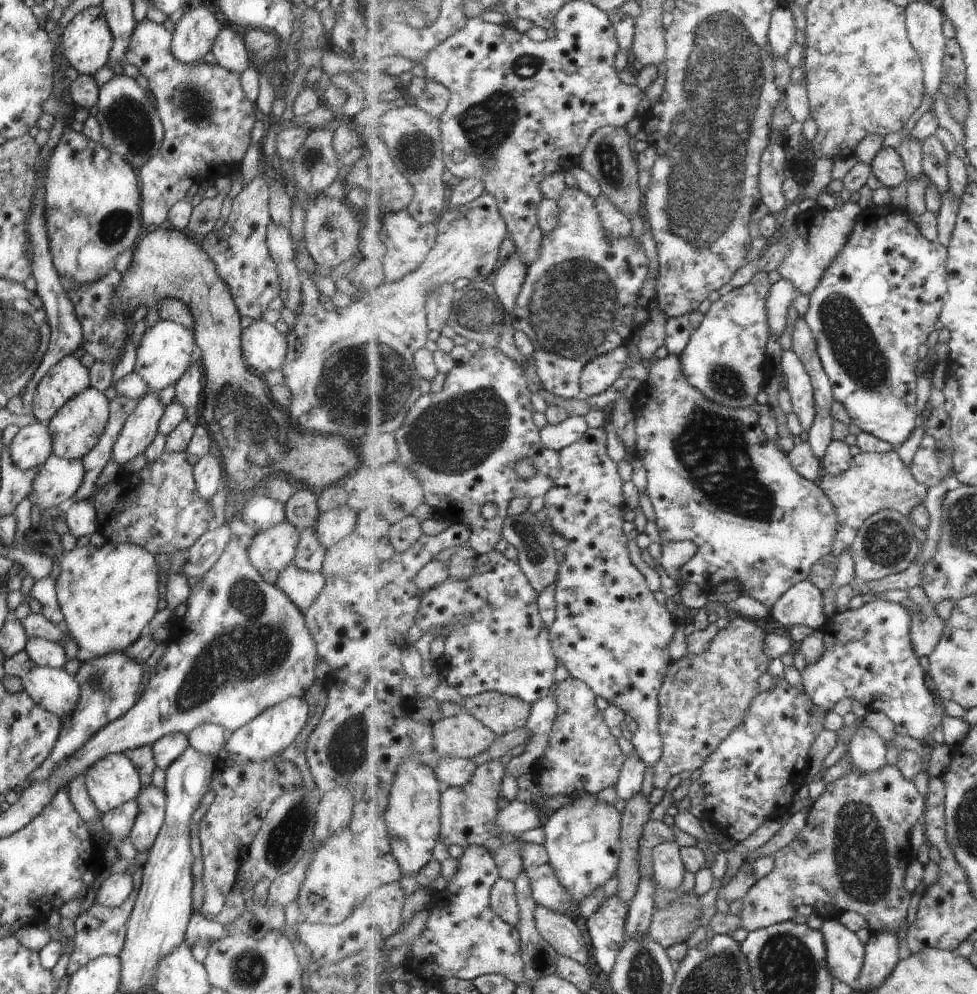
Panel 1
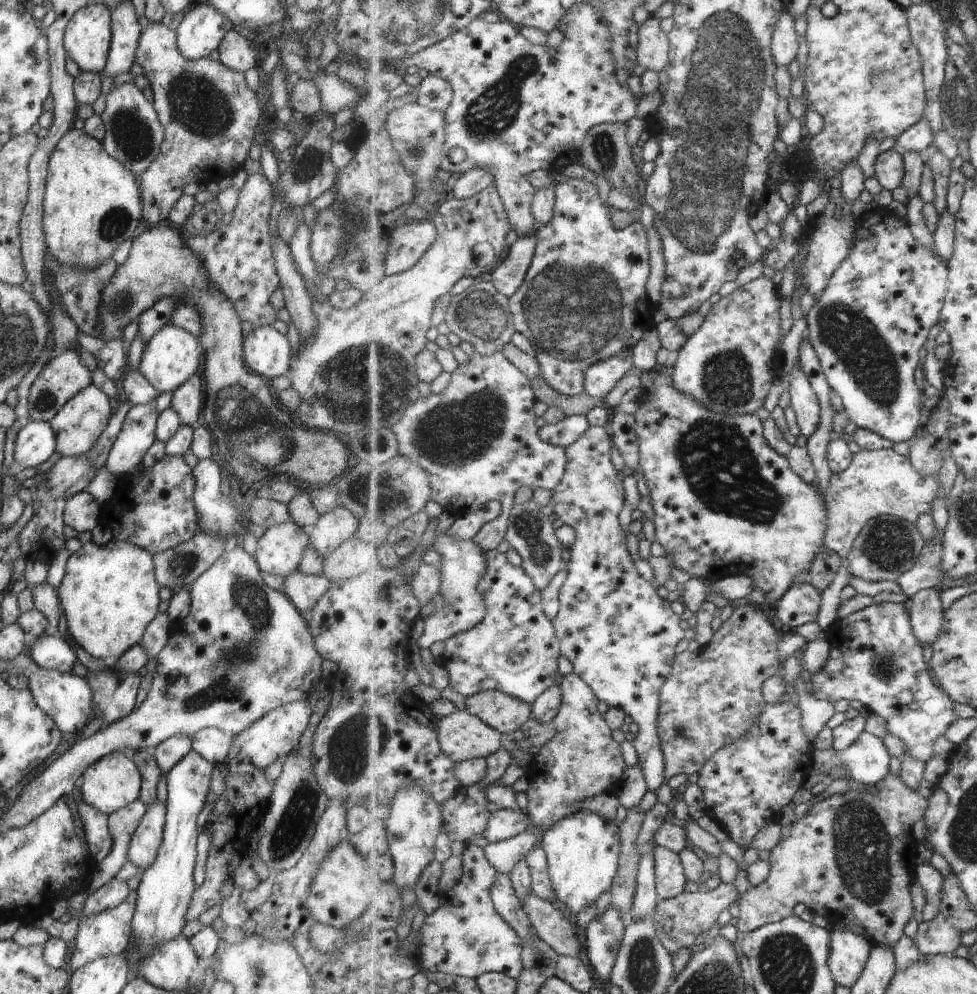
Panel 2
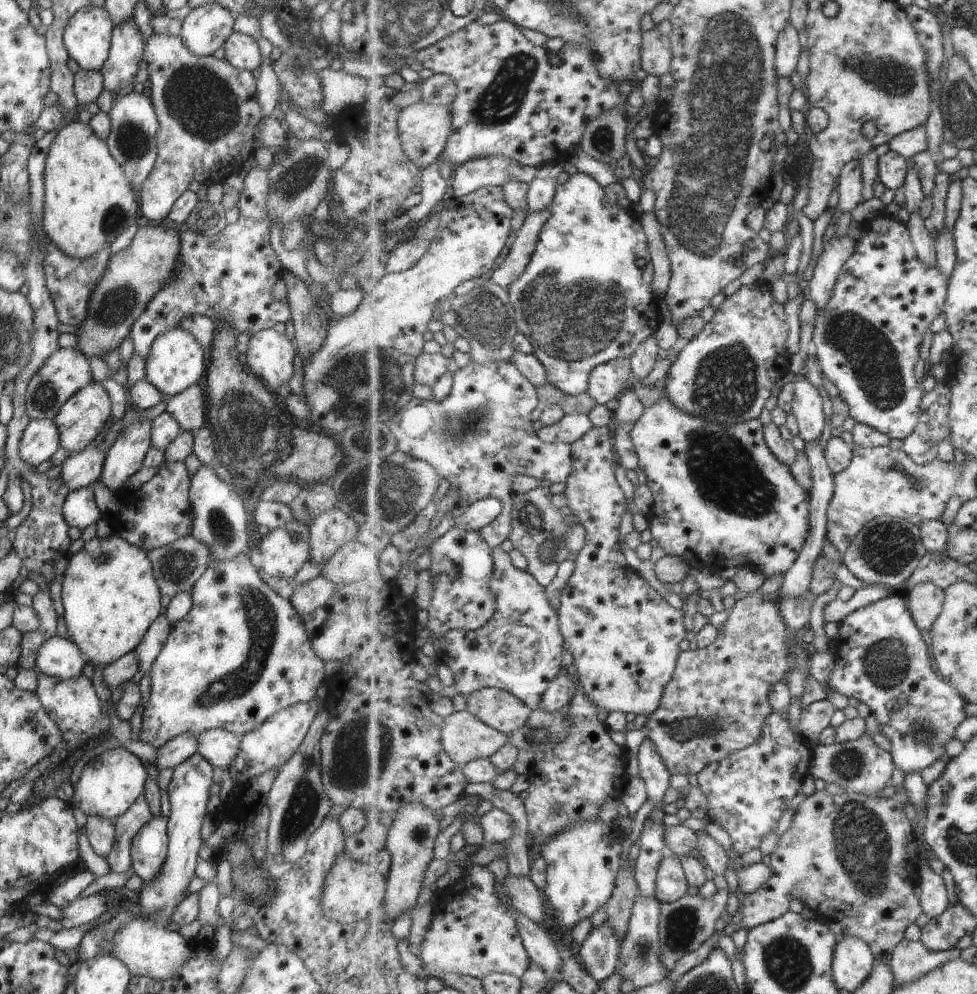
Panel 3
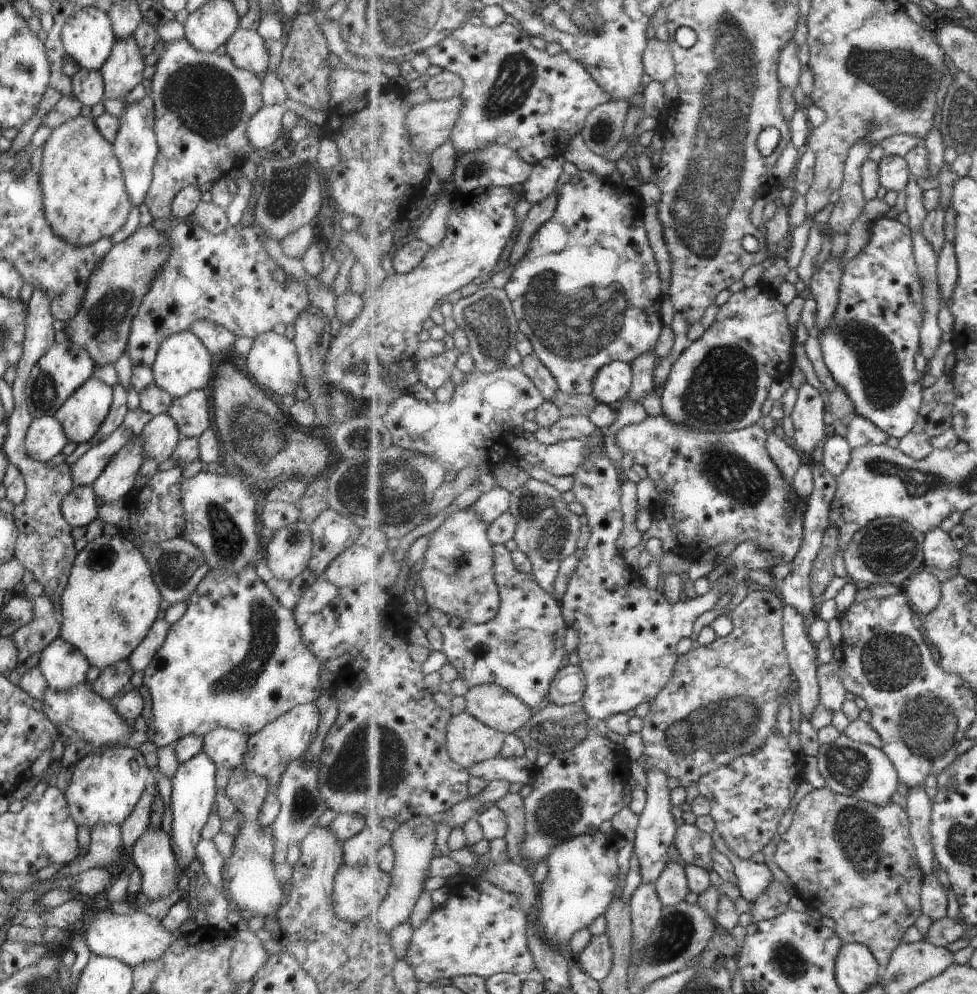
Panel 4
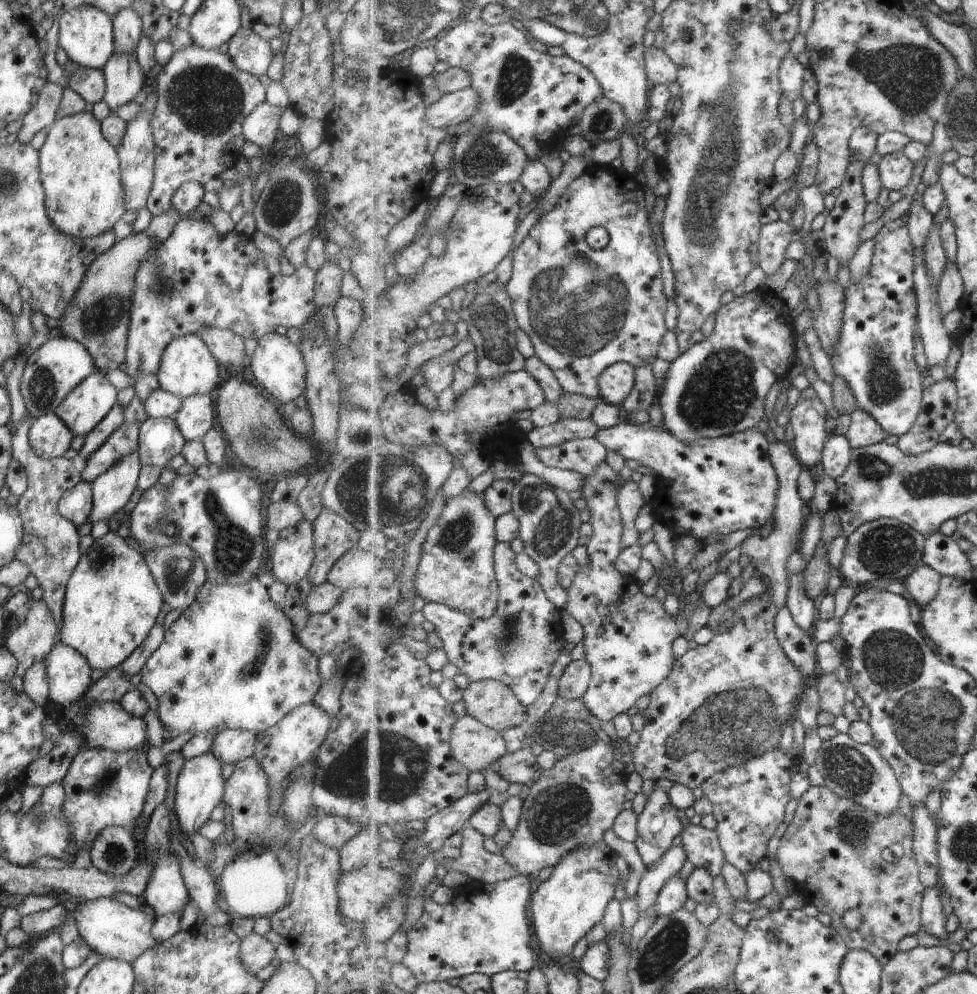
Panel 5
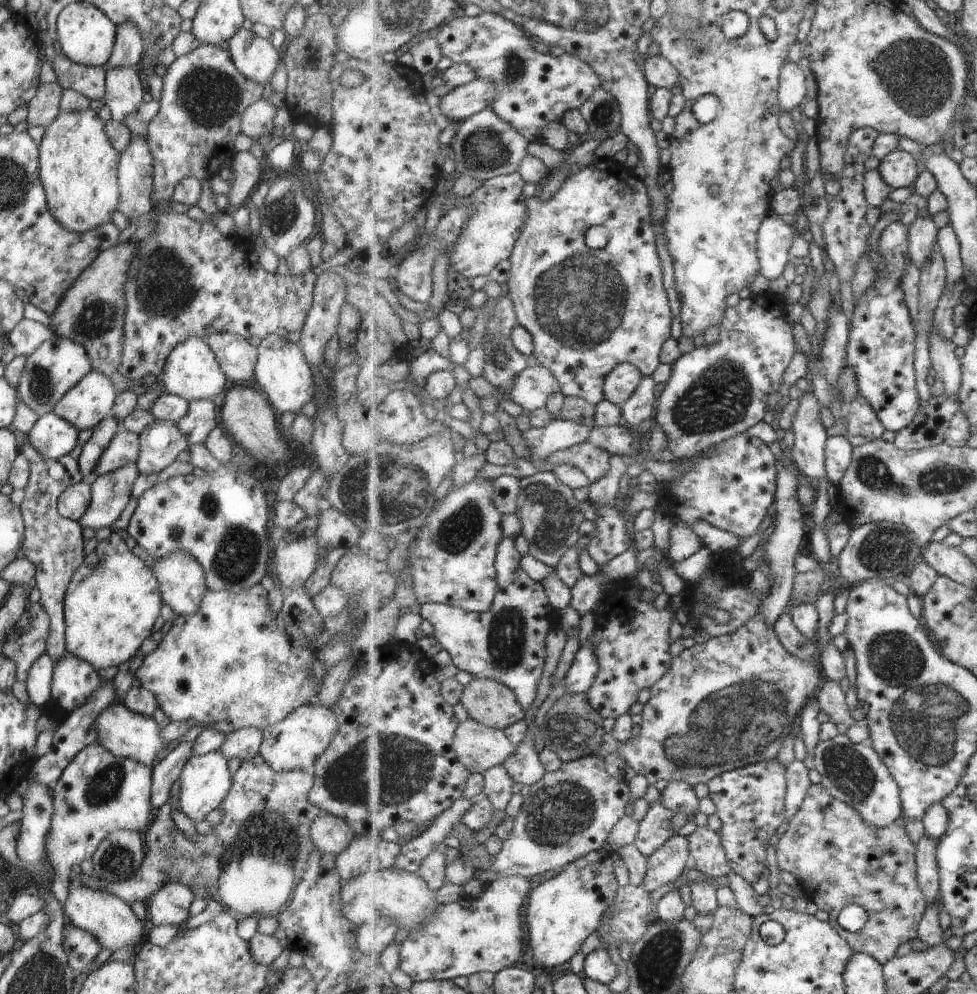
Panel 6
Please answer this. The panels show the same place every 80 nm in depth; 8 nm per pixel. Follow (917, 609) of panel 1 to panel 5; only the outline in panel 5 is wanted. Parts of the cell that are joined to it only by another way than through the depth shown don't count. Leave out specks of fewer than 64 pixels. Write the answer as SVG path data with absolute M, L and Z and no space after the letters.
M923 564L906 579L905 586L921 609L939 595L941 578L939 572Z

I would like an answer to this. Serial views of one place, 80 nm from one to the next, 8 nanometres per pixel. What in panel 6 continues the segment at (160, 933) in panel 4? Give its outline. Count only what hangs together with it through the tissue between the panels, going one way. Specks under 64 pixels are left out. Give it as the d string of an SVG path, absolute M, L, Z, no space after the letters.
M73 874L70 878L69 884L67 884L65 902L63 902L62 906L69 922L75 924L77 928L89 932L99 942L101 949L108 950L110 953L124 946L134 946L134 950L136 950L141 942L145 940L149 926L147 920L141 922L133 914L130 906L117 896L83 886L81 880L79 880L79 875Z

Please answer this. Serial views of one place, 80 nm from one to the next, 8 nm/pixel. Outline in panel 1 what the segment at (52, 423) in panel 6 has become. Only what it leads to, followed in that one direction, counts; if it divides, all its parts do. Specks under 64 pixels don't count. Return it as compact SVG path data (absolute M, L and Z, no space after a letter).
M45 422L19 429L8 450L11 463L21 471L43 464L51 456L51 436Z

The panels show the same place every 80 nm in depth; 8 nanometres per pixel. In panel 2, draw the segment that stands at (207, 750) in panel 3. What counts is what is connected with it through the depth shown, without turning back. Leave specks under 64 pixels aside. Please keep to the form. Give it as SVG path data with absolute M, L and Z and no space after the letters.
M203 728L192 736L191 749L215 766L225 762L231 742L231 735L215 728Z

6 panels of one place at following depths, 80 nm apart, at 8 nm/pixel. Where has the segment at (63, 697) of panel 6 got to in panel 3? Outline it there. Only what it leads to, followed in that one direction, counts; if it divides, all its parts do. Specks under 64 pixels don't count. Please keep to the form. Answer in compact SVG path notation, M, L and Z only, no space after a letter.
M56 635L37 648L35 668L59 682L80 675L86 663L81 652L69 640Z

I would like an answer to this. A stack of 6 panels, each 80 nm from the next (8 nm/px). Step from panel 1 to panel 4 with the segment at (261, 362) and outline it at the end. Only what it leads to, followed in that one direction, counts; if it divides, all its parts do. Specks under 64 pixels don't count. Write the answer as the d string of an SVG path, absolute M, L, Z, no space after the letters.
M273 331L253 338L246 364L257 386L271 390L277 396L293 394L301 374L295 344Z

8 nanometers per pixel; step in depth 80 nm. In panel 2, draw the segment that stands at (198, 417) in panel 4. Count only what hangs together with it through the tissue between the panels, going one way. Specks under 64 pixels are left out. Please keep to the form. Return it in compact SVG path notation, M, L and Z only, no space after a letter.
M197 374L173 390L169 408L179 416L180 425L197 426L201 413L201 380Z

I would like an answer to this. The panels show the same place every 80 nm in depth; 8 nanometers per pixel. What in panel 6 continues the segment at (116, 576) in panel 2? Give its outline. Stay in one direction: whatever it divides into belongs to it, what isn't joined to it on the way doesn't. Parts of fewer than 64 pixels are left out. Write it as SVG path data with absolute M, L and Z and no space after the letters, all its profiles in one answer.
M111 532L109 538L97 542L97 545L79 564L67 584L63 602L65 649L68 654L87 662L93 670L118 666L130 660L150 636L155 620L163 605L159 586L152 570L145 562L134 556L124 542L124 534Z

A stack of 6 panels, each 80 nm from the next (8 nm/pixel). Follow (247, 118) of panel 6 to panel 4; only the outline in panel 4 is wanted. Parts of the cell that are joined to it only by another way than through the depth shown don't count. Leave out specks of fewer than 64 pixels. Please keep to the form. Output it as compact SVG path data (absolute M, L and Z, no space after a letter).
M287 104L261 106L247 122L245 136L248 142L259 150L267 148L281 134L281 117L286 112Z

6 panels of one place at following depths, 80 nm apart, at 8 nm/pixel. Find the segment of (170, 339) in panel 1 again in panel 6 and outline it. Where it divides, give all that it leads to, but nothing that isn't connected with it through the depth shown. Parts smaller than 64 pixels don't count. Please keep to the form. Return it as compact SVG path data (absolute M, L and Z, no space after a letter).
M189 338L181 344L177 344L165 358L163 372L159 374L158 380L163 386L164 393L179 396L184 400L212 399L223 390L226 390L225 380L213 352L209 349L204 339Z

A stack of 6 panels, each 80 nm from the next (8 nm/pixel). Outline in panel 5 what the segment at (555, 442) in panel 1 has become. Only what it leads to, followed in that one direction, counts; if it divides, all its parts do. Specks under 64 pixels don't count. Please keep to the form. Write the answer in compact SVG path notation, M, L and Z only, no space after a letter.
M566 418L547 427L534 427L526 434L526 439L536 449L556 450L561 444L573 440L593 438L598 430L592 420Z

